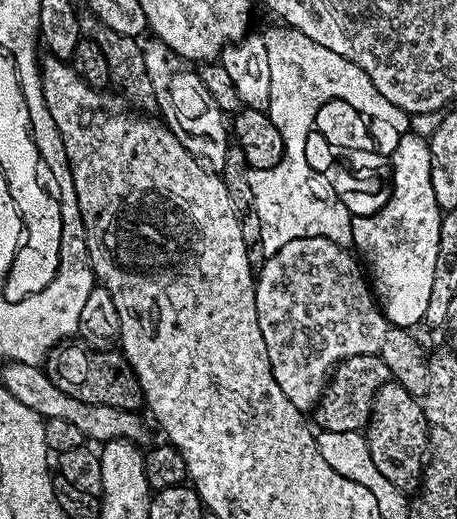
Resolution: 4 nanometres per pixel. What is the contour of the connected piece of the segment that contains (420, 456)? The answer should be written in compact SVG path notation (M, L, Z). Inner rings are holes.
M393 382L380 386L364 435L372 462L376 462L376 470L380 470L380 474L384 474L384 478L388 478L388 482L400 491L413 493L422 479L422 469L426 467L430 447L428 422L424 418L421 399L408 394L404 386Z

